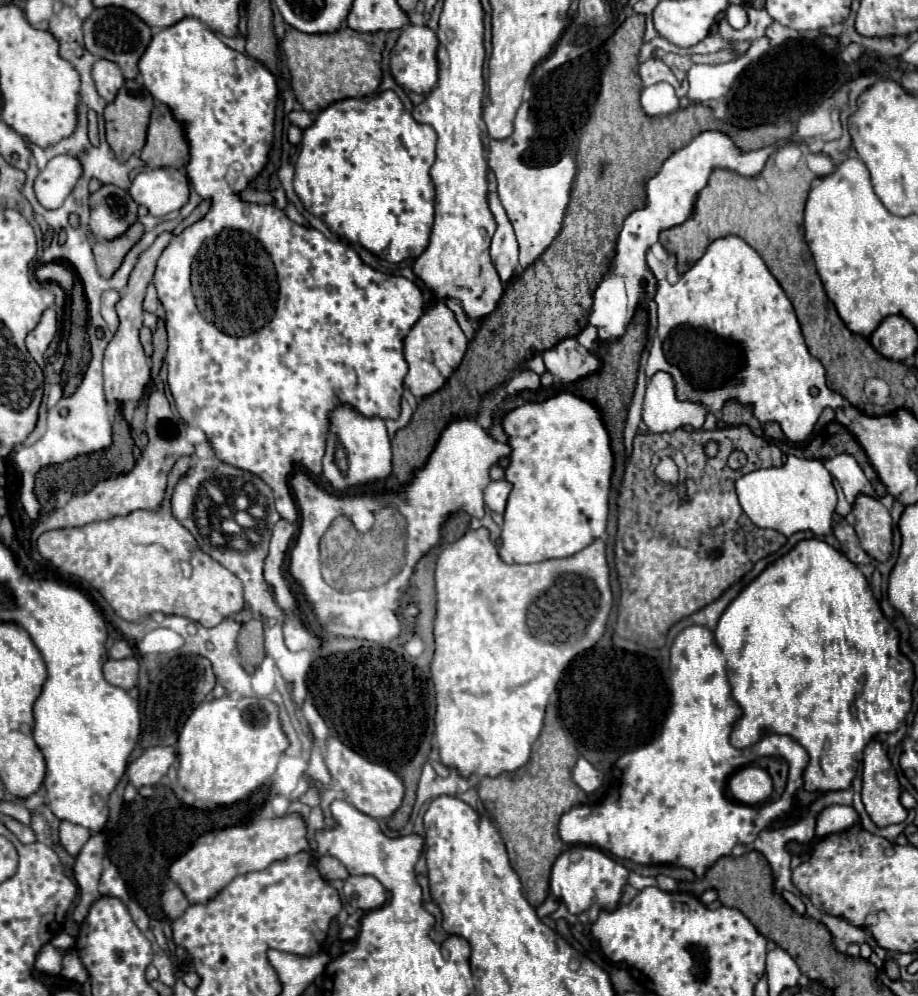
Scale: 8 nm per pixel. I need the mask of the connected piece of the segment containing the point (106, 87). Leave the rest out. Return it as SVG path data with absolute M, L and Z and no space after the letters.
M100 58L94 68L92 68L92 78L96 82L96 90L98 94L106 100L112 102L112 98L116 98L118 90L124 86L124 76L120 72L120 68L116 66L116 62L104 60Z

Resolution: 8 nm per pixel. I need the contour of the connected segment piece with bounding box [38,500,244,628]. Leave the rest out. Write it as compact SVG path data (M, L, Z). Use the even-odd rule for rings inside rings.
M164 500L156 512L134 510L126 516L116 516L104 522L92 522L80 528L62 528L62 530L46 532L38 538L38 550L44 558L48 558L60 570L86 580L92 588L102 592L104 600L114 608L114 612L120 618L130 622L138 620L140 616L164 612L164 614L186 616L194 622L200 622L206 628L212 628L244 608L244 586L240 578L236 578L230 570L220 566L214 558L210 558L196 546L196 540L192 538L192 534L172 516L170 500ZM170 548L196 548L190 554L190 564L192 564L190 578L182 574L180 560L178 556L172 554Z

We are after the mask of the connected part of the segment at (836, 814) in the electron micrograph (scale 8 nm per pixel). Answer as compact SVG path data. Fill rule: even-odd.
M826 808L818 816L816 834L820 838L824 838L828 834L836 834L840 830L846 830L846 828L854 826L856 822L858 822L858 812L854 812L852 808Z

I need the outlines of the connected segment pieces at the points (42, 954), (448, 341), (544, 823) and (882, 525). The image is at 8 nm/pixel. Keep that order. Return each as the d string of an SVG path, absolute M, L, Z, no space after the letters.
M48 942L40 948L38 956L36 956L36 964L34 968L38 972L44 972L44 974L60 974L60 962L62 962L62 954L58 954L58 950Z
M426 302L424 314L410 330L408 338L404 340L404 356L408 362L408 374L404 384L416 398L424 398L440 390L448 376L460 366L464 354L468 350L468 340L460 330L452 310L444 302Z
M548 710L542 734L532 746L530 762L516 772L500 774L496 778L482 778L478 784L480 800L486 812L498 822L500 836L506 844L510 864L520 876L522 890L528 902L538 908L548 896L550 868L564 842L558 836L560 816L578 804L586 804L586 792L572 780L572 768L578 760L578 750L568 742L554 710Z
M858 494L846 520L848 520L848 524L854 526L858 538L860 538L860 546L864 548L864 552L870 558L884 562L890 556L890 552L892 552L892 518L880 500L866 496L866 494Z

